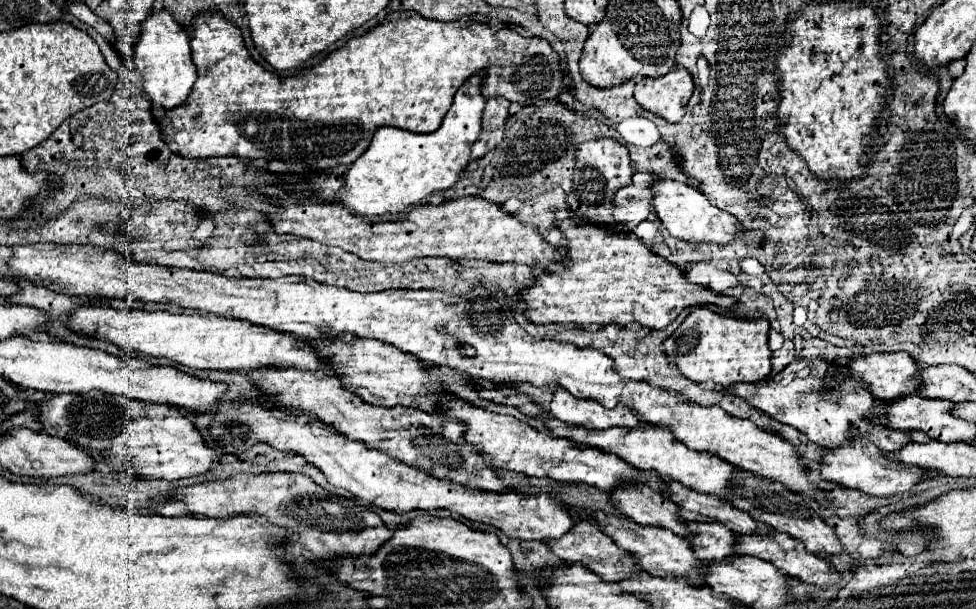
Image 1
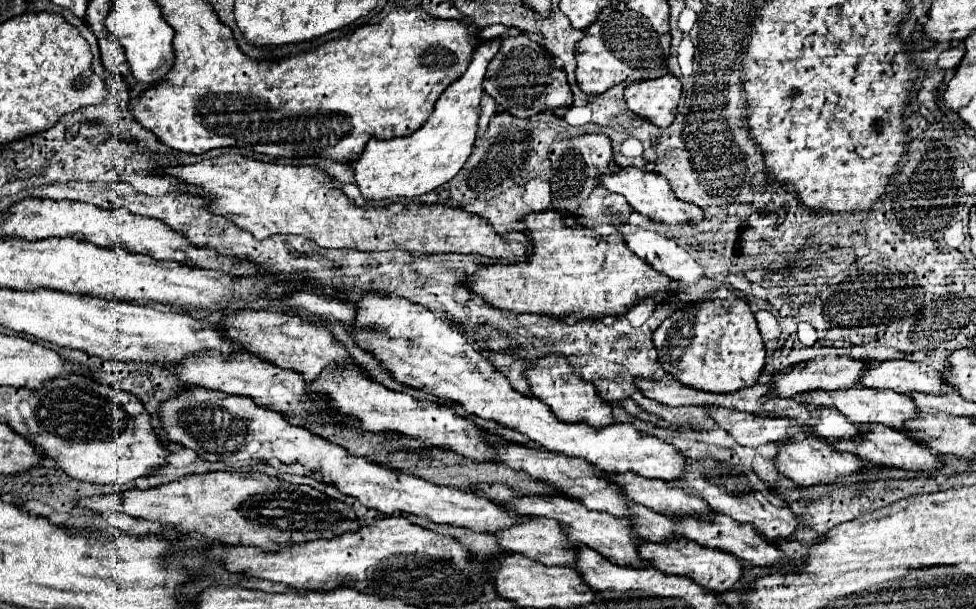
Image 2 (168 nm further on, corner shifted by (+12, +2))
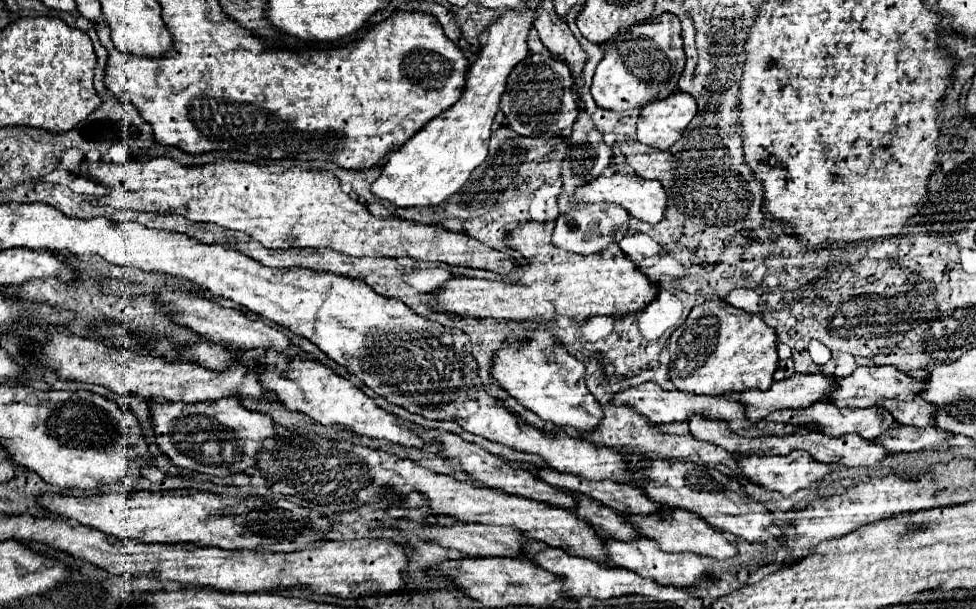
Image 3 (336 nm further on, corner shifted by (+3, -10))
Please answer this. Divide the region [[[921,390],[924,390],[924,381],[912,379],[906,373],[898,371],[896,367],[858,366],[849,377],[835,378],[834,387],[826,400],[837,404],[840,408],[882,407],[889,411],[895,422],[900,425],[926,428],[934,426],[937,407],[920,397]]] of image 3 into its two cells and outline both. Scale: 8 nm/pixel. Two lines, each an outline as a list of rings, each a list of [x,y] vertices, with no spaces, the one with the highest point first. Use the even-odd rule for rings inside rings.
[[[858,366],[849,377],[835,378],[834,387],[826,400],[840,408],[866,408],[878,406],[885,400],[910,401],[920,396],[921,390],[924,390],[924,381],[912,379],[906,373],[898,371],[896,367]]]
[[[920,396],[910,401],[885,400],[878,404],[878,407],[889,411],[895,422],[900,425],[917,428],[934,426],[937,407],[934,407],[932,403],[927,403]]]

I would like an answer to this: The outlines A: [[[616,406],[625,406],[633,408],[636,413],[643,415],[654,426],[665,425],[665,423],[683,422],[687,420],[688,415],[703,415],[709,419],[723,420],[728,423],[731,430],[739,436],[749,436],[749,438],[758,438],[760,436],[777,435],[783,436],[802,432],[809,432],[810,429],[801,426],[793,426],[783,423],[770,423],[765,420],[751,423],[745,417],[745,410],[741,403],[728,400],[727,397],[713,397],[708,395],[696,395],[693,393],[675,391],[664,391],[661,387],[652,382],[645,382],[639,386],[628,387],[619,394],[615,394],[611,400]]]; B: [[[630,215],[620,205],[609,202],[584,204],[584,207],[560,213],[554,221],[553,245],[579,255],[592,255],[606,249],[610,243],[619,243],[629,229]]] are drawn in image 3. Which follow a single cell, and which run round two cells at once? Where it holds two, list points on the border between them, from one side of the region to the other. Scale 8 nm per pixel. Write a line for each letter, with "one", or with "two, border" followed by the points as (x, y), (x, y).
A: one
B: one

